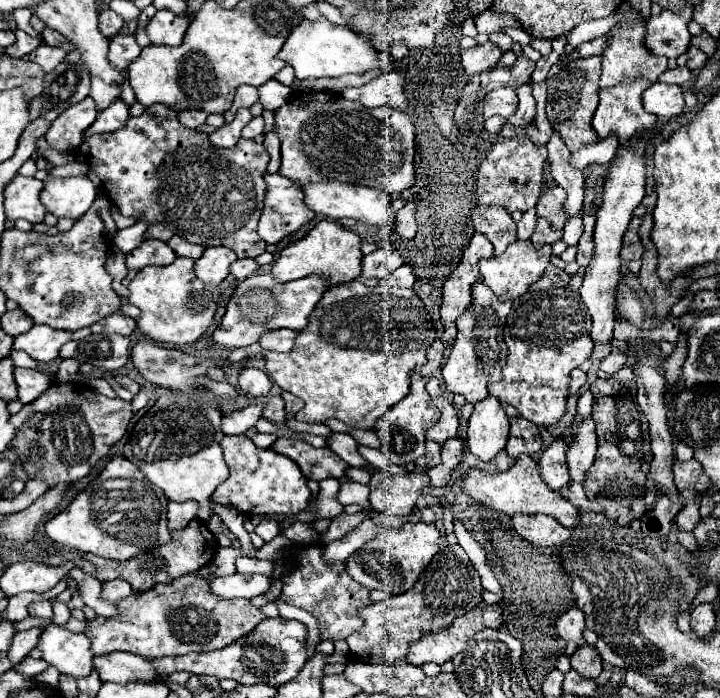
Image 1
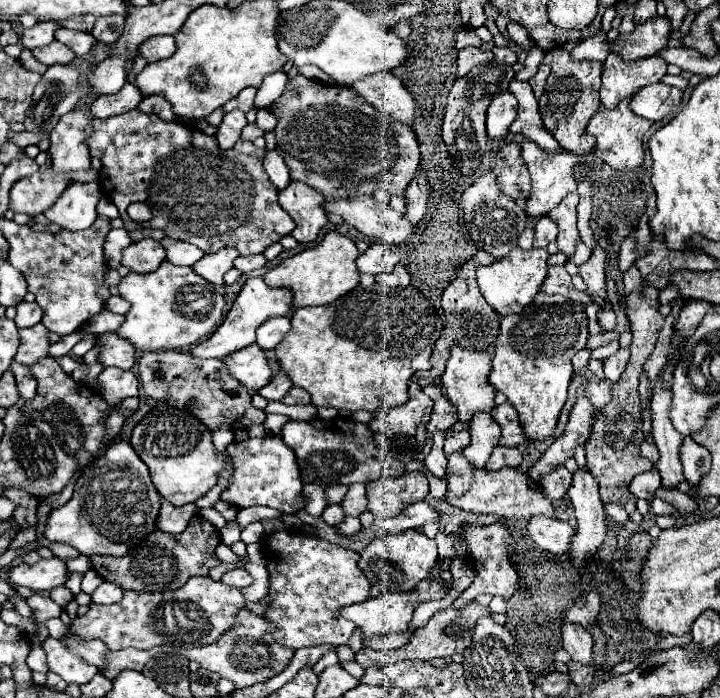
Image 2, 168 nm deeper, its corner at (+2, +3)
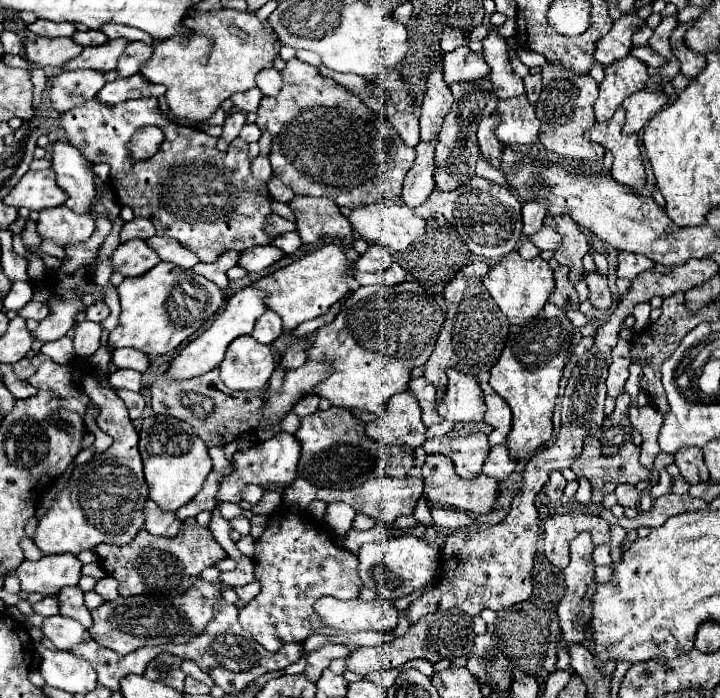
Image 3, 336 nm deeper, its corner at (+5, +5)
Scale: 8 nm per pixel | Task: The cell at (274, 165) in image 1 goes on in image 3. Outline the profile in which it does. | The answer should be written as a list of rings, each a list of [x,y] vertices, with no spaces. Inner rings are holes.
[[[273,173],[271,179],[267,181],[267,189],[269,189],[271,197],[273,197],[275,201],[281,201],[281,203],[287,203],[291,197],[295,197],[295,193],[293,193],[287,185],[283,185],[283,181],[281,181],[275,173]]]

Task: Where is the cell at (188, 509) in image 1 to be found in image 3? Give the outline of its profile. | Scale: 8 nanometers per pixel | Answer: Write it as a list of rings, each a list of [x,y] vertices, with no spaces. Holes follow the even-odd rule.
[[[151,499],[147,501],[147,517],[145,517],[145,529],[151,535],[163,535],[163,537],[175,537],[181,531],[183,521],[177,519],[175,513],[161,511]]]

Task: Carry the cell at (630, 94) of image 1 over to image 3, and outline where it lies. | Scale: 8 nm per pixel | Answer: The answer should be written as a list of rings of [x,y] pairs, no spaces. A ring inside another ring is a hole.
[[[619,107],[611,117],[611,121],[595,123],[587,131],[587,137],[613,153],[611,177],[617,183],[641,189],[645,183],[645,171],[637,135],[623,135],[621,133],[623,123],[625,123],[625,109]]]

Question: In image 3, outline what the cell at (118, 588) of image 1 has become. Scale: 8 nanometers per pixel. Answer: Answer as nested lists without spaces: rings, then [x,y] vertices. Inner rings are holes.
[[[111,577],[99,579],[97,585],[95,585],[95,591],[103,597],[103,601],[113,601],[113,599],[119,597],[119,593],[117,593],[117,581],[111,579]]]

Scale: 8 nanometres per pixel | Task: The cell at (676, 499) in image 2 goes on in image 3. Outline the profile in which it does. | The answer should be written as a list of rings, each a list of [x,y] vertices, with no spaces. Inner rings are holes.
[[[667,471],[659,473],[659,481],[651,487],[651,497],[661,497],[661,495],[667,495],[671,493],[671,487],[673,487],[673,481],[671,481],[671,475]]]

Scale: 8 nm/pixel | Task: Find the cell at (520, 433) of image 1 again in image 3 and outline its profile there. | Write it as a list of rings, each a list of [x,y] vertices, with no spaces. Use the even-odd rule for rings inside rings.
[[[485,395],[485,403],[487,403],[485,423],[489,423],[493,427],[493,433],[489,435],[489,445],[495,447],[495,445],[507,441],[513,415],[511,415],[509,405],[499,395]]]

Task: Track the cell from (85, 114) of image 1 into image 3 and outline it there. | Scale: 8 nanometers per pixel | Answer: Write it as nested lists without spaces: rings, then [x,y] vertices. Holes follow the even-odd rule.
[[[69,141],[53,143],[51,169],[57,175],[57,185],[67,193],[65,205],[77,213],[89,211],[95,201],[95,175],[81,149]]]

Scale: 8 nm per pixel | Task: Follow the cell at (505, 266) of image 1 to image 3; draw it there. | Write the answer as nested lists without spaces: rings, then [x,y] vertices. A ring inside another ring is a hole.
[[[511,251],[497,265],[493,265],[481,281],[485,289],[491,293],[491,297],[497,301],[499,309],[507,315],[509,323],[521,325],[535,317],[547,303],[549,293],[553,291],[553,269],[541,257],[523,259],[517,251]]]

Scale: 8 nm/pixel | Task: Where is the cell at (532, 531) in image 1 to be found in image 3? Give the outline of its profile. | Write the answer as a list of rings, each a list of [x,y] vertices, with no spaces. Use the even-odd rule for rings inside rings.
[[[551,515],[543,519],[541,533],[541,553],[559,569],[565,569],[569,563],[569,543],[581,531],[589,531],[595,545],[609,543],[609,523],[601,515]]]

